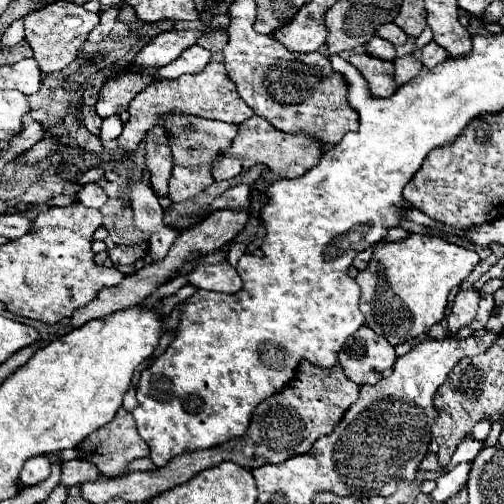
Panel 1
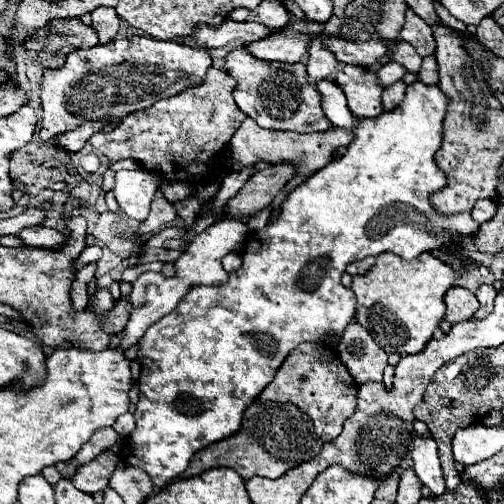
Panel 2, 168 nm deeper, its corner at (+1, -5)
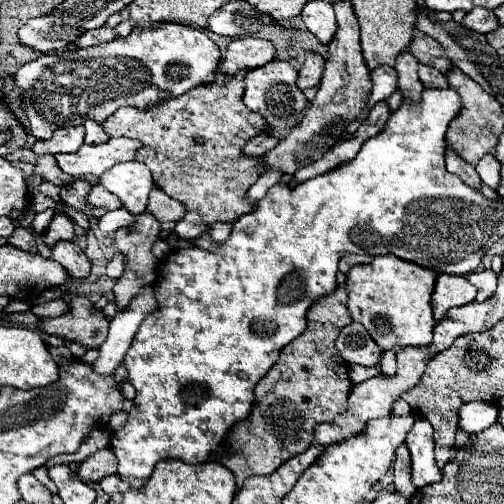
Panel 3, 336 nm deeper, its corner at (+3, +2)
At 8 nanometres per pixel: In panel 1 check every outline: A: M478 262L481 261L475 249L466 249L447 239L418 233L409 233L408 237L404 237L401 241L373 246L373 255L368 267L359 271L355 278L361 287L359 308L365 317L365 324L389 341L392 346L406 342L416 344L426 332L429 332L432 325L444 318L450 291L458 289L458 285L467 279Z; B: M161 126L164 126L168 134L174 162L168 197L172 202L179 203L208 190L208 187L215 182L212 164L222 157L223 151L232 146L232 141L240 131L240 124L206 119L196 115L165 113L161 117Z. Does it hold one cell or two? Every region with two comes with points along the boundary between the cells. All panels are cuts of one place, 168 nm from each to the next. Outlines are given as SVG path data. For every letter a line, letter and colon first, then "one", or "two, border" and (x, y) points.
A: one
B: one

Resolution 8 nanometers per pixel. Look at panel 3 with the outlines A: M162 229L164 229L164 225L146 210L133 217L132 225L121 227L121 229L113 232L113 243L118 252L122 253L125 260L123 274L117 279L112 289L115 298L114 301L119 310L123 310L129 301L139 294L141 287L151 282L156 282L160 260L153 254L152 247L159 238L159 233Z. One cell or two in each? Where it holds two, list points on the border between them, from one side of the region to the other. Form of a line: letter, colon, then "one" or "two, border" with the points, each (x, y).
A: one

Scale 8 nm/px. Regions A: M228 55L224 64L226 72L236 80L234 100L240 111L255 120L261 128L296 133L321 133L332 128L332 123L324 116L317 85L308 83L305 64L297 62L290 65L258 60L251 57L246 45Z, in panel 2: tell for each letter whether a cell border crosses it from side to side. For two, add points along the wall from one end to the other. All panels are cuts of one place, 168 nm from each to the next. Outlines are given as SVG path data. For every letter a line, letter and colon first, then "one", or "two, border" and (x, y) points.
A: one

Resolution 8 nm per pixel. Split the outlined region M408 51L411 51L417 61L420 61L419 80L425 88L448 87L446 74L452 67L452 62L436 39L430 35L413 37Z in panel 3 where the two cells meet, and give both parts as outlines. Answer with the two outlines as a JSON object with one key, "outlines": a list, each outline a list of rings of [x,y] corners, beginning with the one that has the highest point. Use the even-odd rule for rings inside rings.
{"outlines":[[[[430,35],[413,37],[408,51],[411,51],[411,54],[416,57],[417,61],[420,61],[420,64],[431,65],[443,74],[447,74],[449,68],[452,67],[452,62],[445,54],[445,49]]],[[[419,64],[419,80],[425,88],[447,88],[448,82],[446,74],[441,73],[439,69],[434,69],[431,65]]]]}

